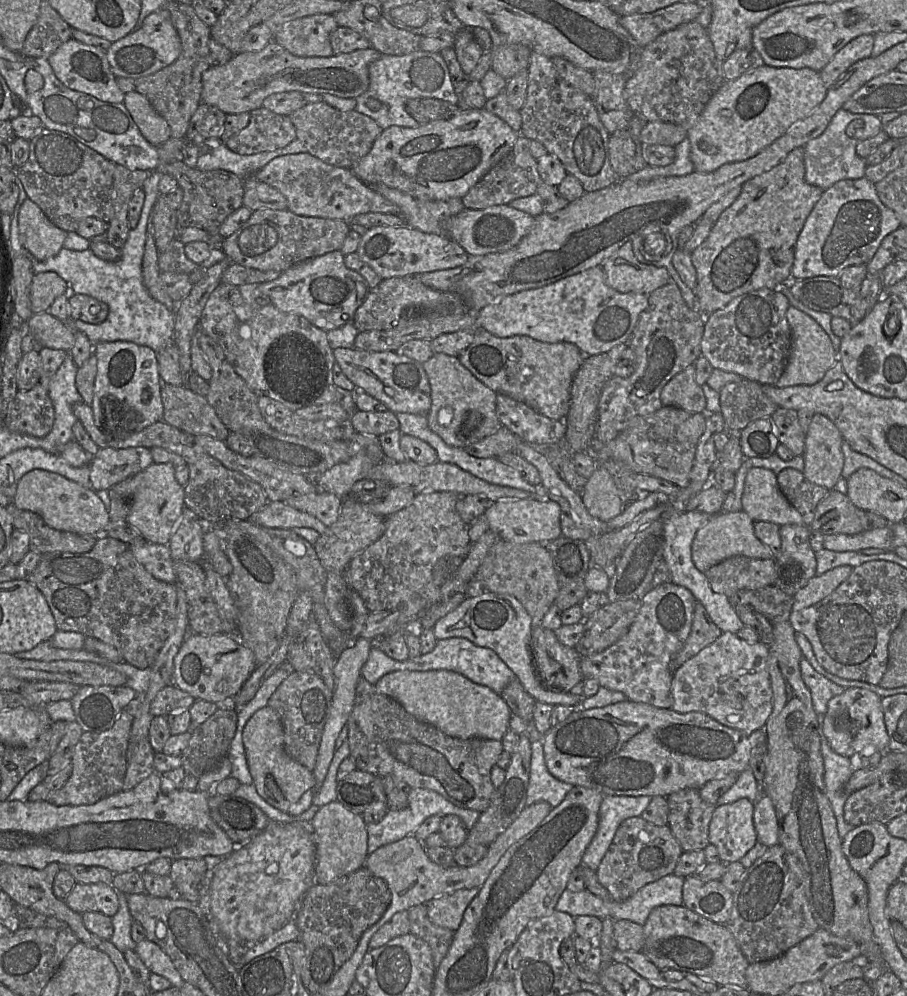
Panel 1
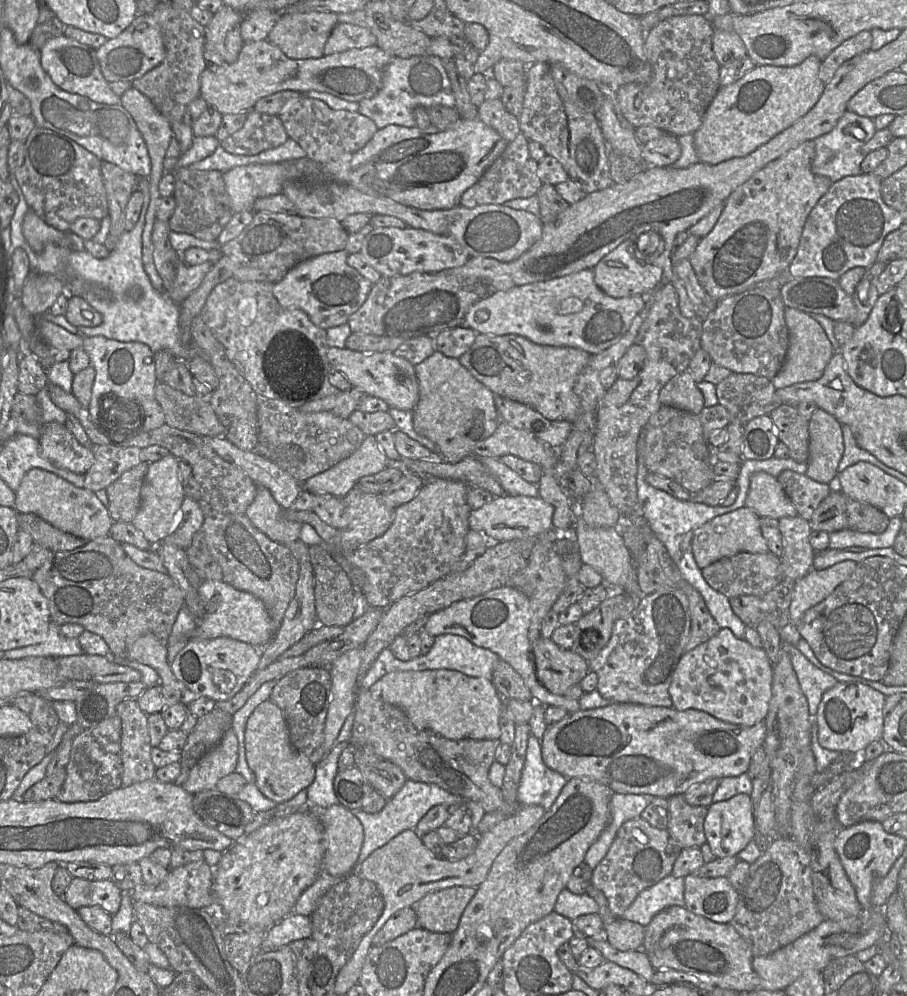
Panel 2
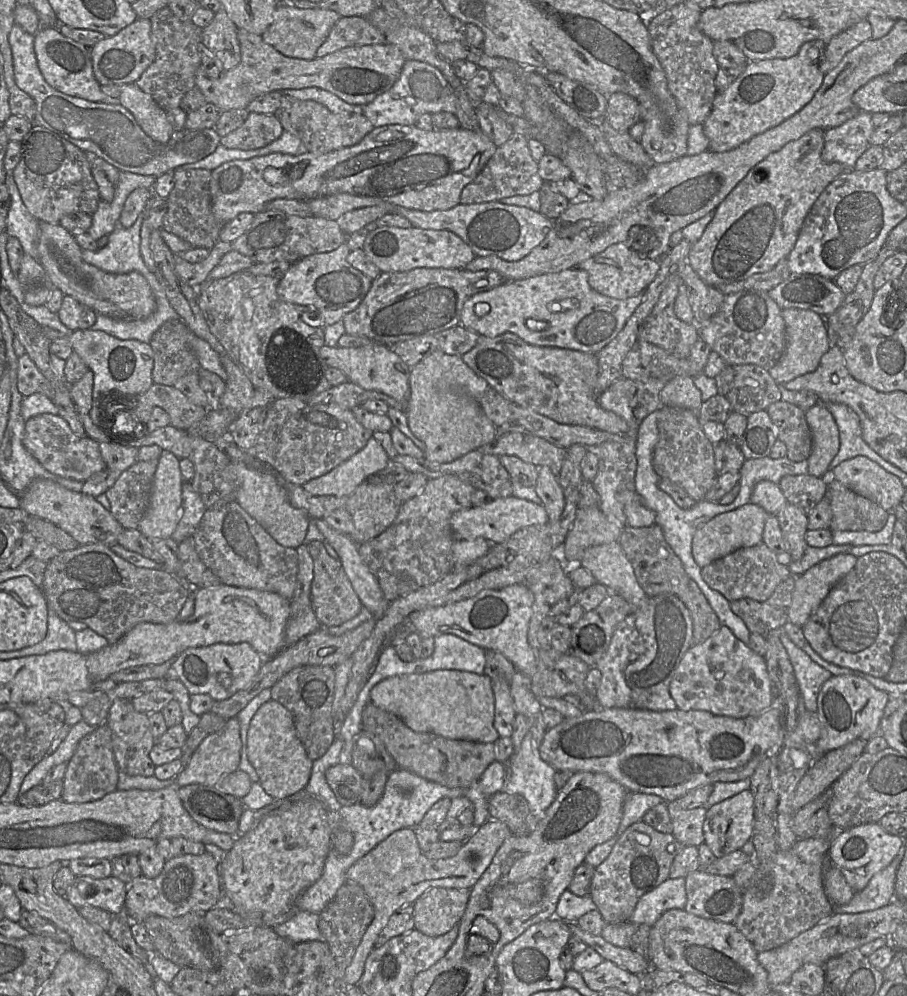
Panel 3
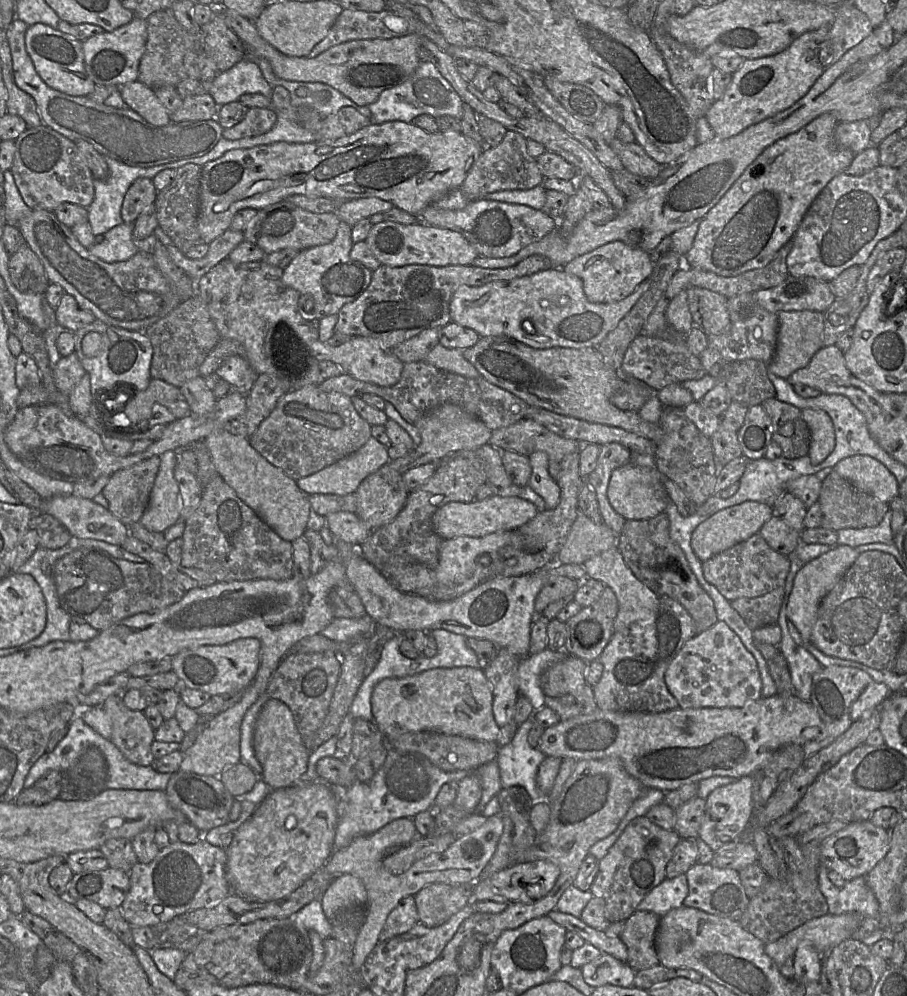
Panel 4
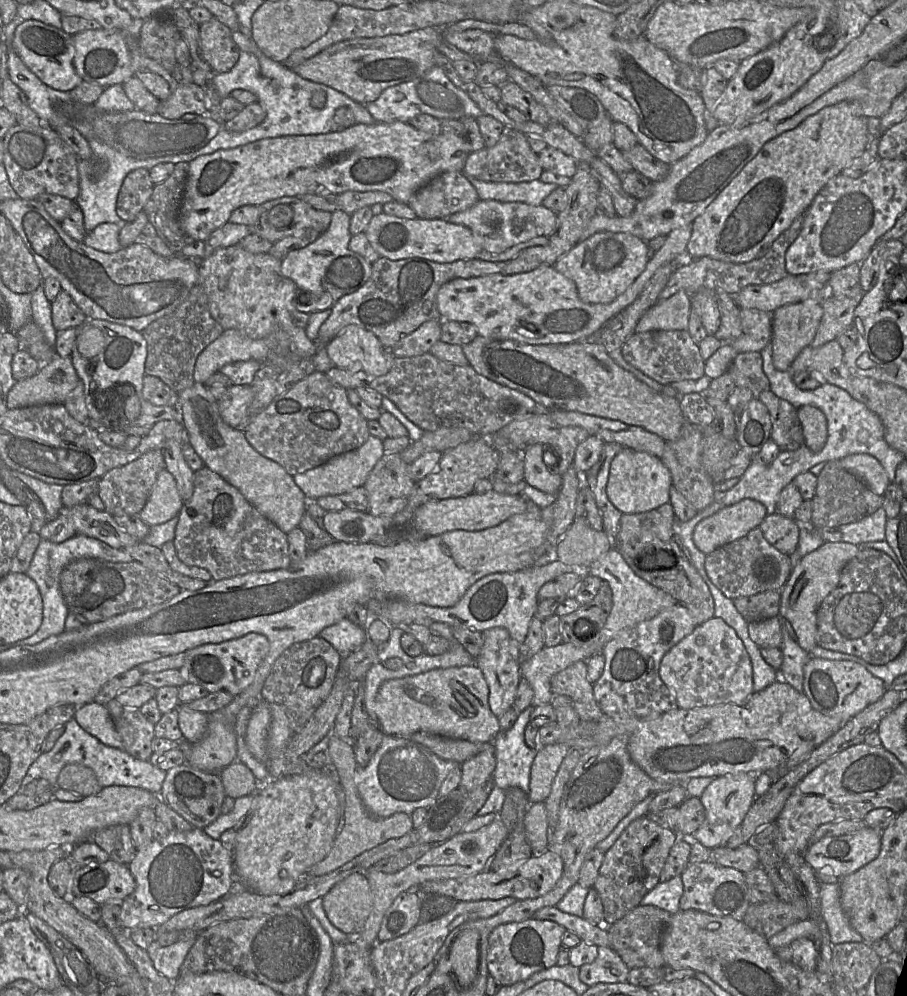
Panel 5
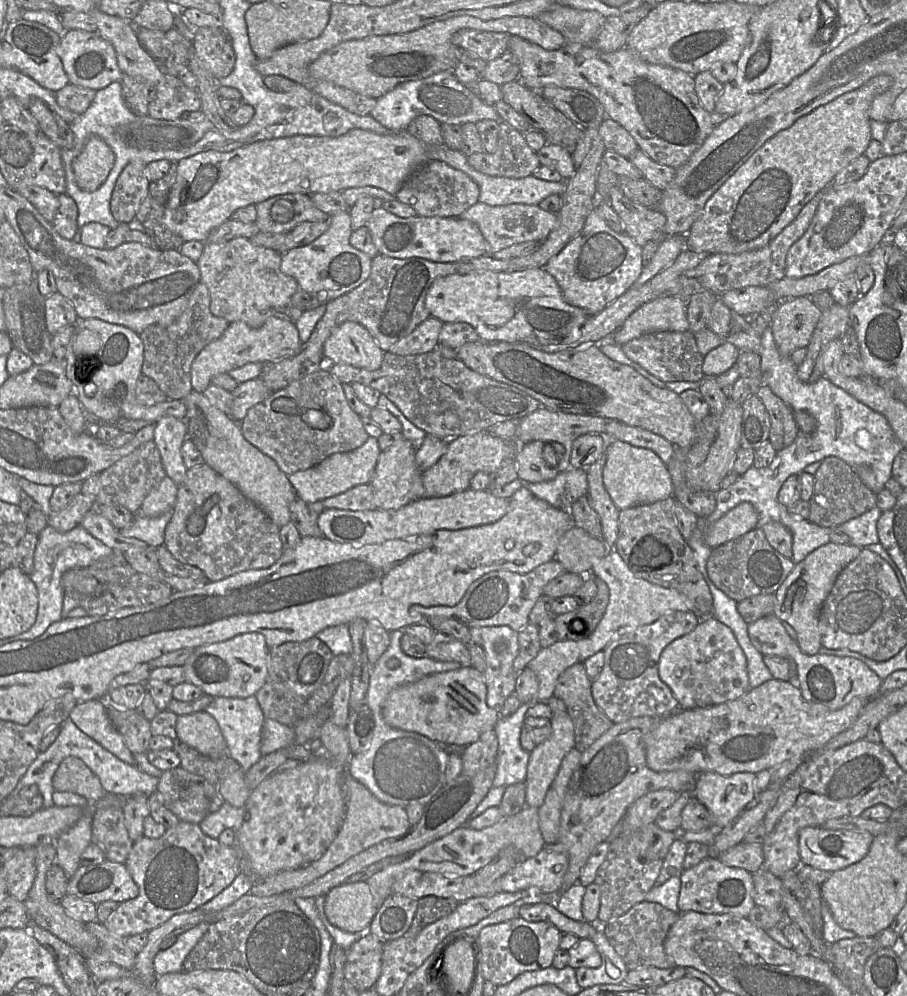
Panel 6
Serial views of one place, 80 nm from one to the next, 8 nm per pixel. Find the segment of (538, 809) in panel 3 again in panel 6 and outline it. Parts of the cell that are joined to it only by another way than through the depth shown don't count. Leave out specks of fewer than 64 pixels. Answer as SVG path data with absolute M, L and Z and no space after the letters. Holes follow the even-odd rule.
M522 703L520 707L510 716L500 717L495 725L494 731L498 741L498 755L496 761L496 773L493 787L508 787L513 784L523 783L527 778L527 767L530 752L525 751L520 744L520 734L524 725L525 714L532 703Z

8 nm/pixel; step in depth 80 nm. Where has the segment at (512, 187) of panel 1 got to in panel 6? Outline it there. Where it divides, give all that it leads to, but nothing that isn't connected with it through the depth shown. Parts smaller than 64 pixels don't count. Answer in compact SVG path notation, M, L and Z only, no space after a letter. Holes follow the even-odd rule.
M500 122L495 150L475 153L467 161L479 172L507 178L531 176L541 165L537 153L527 145L524 133L504 122Z

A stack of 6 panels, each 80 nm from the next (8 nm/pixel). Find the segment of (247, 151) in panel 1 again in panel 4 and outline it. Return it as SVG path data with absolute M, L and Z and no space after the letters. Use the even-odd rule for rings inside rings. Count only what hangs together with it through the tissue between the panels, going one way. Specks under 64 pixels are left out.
M249 108L243 120L231 128L223 130L227 140L259 136L272 129L277 121L277 113L272 108Z

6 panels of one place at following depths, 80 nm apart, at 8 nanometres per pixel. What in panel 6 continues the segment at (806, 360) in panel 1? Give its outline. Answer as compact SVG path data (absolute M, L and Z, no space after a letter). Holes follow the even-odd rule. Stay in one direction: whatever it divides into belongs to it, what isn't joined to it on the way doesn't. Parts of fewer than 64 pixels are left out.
M809 296L780 301L770 325L779 353L790 357L796 349L807 347L821 315Z

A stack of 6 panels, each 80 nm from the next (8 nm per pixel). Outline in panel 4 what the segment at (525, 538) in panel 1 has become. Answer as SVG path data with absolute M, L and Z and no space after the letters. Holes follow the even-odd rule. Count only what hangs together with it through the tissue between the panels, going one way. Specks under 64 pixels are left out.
M491 495L483 500L469 503L449 502L441 506L432 517L434 531L442 539L455 537L480 537L499 531L512 531L533 519L539 510L537 507L518 496Z

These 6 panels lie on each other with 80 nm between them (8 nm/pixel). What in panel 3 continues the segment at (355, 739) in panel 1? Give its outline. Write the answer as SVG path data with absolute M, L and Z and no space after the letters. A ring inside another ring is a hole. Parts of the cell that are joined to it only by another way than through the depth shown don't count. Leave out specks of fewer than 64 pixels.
M367 703L362 711L362 729L378 736L398 767L449 788L468 788L496 759L496 743L444 738L410 729L398 716ZM499 791L492 795L488 801L489 817L505 823L515 836L525 836L535 830L538 819L532 814L527 800L520 794L509 794Z

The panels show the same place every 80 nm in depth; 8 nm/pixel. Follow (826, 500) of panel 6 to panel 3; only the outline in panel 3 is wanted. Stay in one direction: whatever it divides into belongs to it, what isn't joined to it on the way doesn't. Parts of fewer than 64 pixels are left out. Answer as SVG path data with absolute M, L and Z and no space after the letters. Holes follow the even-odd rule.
M829 478L826 496L832 510L832 531L878 532L887 522L888 511L836 479Z

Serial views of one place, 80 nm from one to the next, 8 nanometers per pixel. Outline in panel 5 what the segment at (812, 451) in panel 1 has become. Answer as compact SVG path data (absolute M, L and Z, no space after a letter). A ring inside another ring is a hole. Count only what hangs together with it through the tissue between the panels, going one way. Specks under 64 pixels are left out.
M805 405L797 409L806 446L813 452L820 452L827 441L827 419L818 408Z

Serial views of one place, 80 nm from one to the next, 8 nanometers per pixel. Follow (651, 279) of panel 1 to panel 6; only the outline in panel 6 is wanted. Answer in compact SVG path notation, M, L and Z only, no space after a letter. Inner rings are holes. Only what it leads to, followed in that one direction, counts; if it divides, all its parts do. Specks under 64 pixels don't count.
M594 208L581 232L544 269L555 278L568 304L595 315L632 287L643 267L642 246L627 234L613 231Z

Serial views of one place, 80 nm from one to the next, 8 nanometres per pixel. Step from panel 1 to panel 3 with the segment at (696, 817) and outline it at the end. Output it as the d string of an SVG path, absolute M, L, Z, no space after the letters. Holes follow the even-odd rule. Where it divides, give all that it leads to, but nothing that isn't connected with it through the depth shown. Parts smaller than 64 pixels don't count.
M670 801L667 807L673 824L672 834L683 846L698 846L704 842L705 805L684 809L675 801Z

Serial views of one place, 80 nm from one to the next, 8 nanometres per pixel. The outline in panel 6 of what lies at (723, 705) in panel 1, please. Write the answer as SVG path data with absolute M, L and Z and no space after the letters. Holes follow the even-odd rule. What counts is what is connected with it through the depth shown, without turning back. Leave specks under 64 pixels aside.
M714 616L701 618L693 631L664 648L659 677L672 690L679 709L719 705L738 699L751 689L744 651L732 630Z

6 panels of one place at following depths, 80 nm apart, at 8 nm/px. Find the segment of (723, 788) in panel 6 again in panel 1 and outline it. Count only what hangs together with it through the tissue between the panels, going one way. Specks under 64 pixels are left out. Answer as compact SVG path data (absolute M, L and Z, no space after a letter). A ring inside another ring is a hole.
M747 798L716 805L709 823L708 837L724 863L739 861L756 844L753 811L754 803Z

